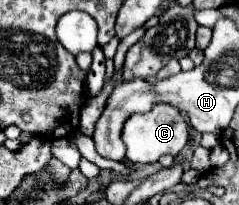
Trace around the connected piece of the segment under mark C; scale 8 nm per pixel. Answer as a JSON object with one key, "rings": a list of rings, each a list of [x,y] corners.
{"rings":[[[154,105],[148,113],[132,115],[122,129],[122,141],[126,145],[126,159],[130,163],[156,163],[162,155],[176,155],[188,141],[188,123],[182,113],[172,105]]]}

